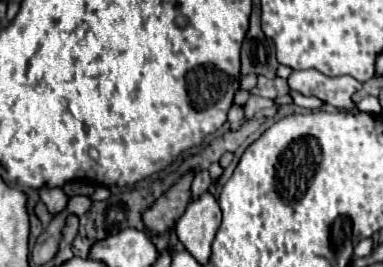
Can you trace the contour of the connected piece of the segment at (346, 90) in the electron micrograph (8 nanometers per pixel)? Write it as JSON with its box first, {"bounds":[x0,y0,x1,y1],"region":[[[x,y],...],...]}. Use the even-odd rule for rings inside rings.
{"bounds":[287,69,361,109],"region":[[[315,69],[293,71],[287,81],[293,91],[299,91],[303,95],[315,95],[337,109],[353,109],[351,97],[361,89],[361,83],[349,75],[329,77]]]}

